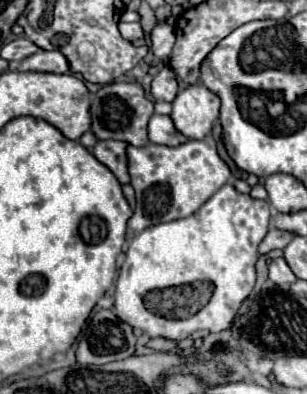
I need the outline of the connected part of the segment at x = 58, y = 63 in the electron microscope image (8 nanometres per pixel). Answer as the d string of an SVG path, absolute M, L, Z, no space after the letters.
M37 52L33 56L27 56L17 70L21 72L47 72L47 74L67 74L69 72L69 64L67 58L61 52Z

